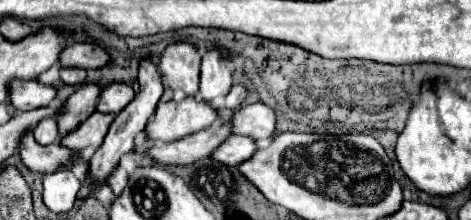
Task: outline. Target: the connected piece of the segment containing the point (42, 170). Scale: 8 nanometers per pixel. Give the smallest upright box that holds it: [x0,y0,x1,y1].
[18,130,74,174]

